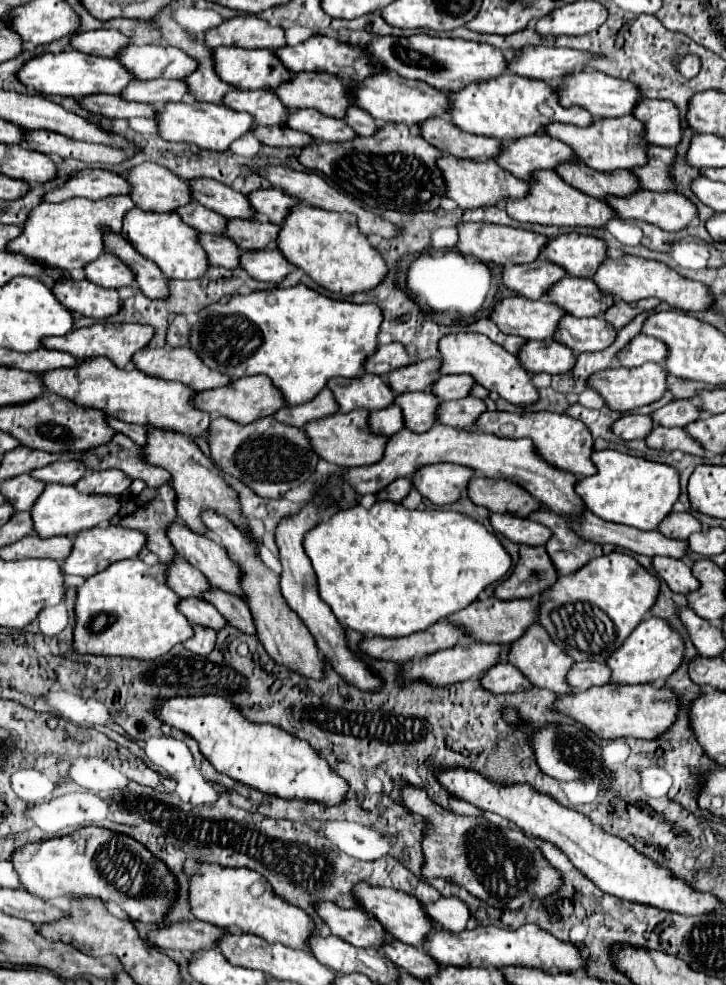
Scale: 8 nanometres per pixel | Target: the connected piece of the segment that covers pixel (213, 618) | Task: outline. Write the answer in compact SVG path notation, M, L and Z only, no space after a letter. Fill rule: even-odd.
M188 598L180 602L180 610L182 614L192 622L192 624L200 624L200 626L208 626L214 628L216 632L222 630L228 622L226 618L204 598Z

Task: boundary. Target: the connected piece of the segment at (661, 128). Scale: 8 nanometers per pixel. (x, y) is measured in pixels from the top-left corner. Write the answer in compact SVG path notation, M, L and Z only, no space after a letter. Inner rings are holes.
M642 98L638 110L632 112L634 118L644 124L644 140L656 146L676 146L682 138L678 108L668 100L648 100Z

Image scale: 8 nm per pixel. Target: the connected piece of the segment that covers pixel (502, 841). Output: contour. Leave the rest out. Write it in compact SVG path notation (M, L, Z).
M400 782L394 786L402 792L402 806L424 818L422 878L446 878L496 910L518 910L526 902L558 892L564 884L562 872L544 860L540 848L520 828L498 828L484 816L454 814L434 804L422 788Z

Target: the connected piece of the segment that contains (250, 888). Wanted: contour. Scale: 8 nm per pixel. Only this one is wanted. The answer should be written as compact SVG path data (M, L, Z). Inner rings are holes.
M218 864L198 866L196 874L190 876L188 906L198 920L210 922L218 928L236 926L266 942L280 942L298 950L308 950L308 938L316 934L312 918L304 910L280 898L262 874L248 868L224 868Z

